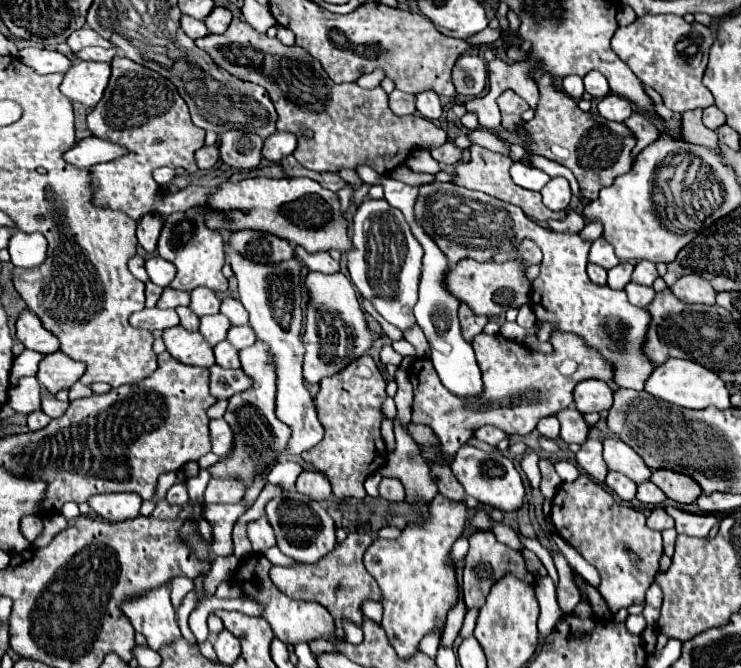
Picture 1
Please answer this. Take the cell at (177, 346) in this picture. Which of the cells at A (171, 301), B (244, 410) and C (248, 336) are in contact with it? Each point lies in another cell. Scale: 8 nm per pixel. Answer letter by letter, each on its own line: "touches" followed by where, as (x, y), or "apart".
A: apart
B: apart
C: apart

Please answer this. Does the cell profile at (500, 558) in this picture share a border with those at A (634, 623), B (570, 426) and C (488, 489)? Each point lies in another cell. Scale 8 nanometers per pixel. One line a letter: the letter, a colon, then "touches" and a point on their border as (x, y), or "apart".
A: apart
B: apart
C: apart

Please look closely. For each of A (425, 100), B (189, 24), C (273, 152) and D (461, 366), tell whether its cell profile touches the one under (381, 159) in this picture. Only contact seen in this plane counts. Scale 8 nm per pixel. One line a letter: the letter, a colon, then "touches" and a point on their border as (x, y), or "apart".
A: touches (426, 118)
B: touches (201, 36)
C: touches (294, 134)
D: touches (373, 169)

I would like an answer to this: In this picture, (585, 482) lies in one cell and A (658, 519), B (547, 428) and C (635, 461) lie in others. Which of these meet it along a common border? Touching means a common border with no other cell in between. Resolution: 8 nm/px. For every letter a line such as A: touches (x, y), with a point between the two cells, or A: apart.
A: touches (649, 526)
B: apart
C: apart

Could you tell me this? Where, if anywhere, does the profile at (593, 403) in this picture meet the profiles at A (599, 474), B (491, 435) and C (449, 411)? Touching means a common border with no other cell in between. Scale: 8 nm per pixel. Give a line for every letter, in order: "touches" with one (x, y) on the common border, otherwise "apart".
A: apart
B: apart
C: touches (590, 378)

